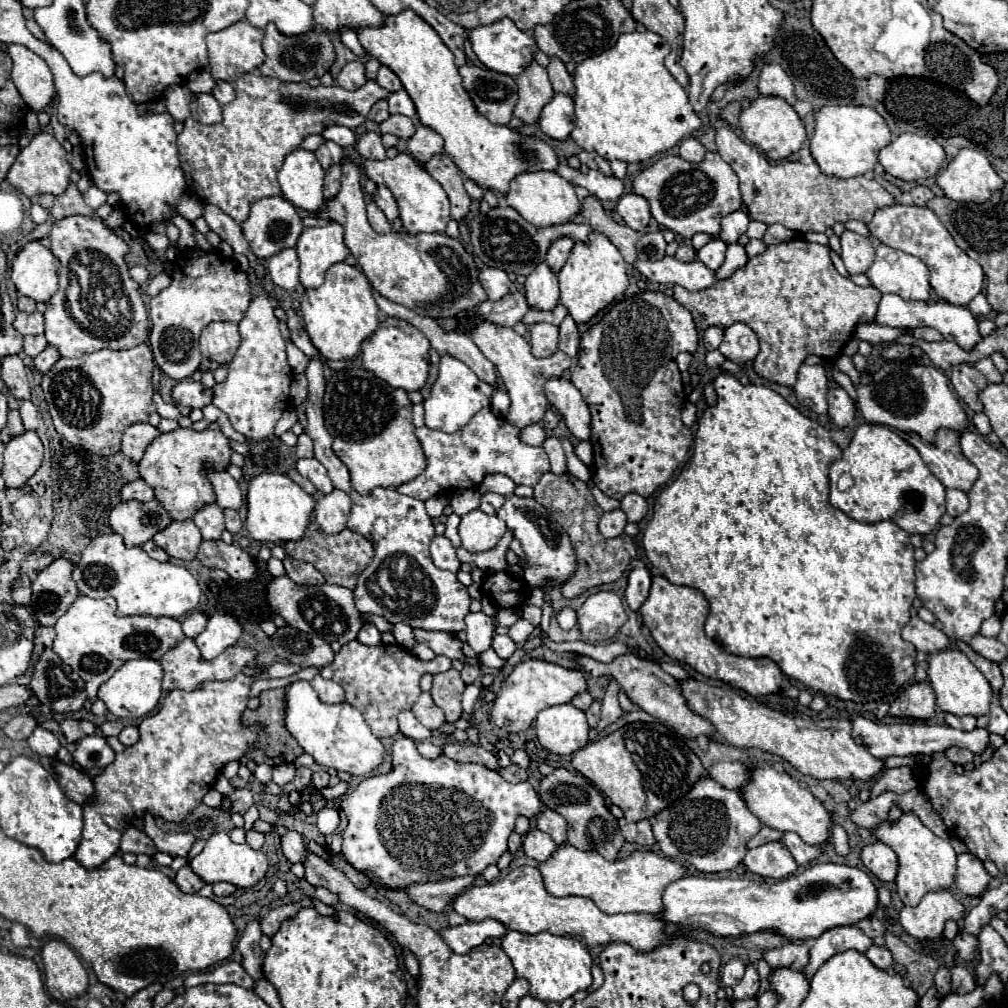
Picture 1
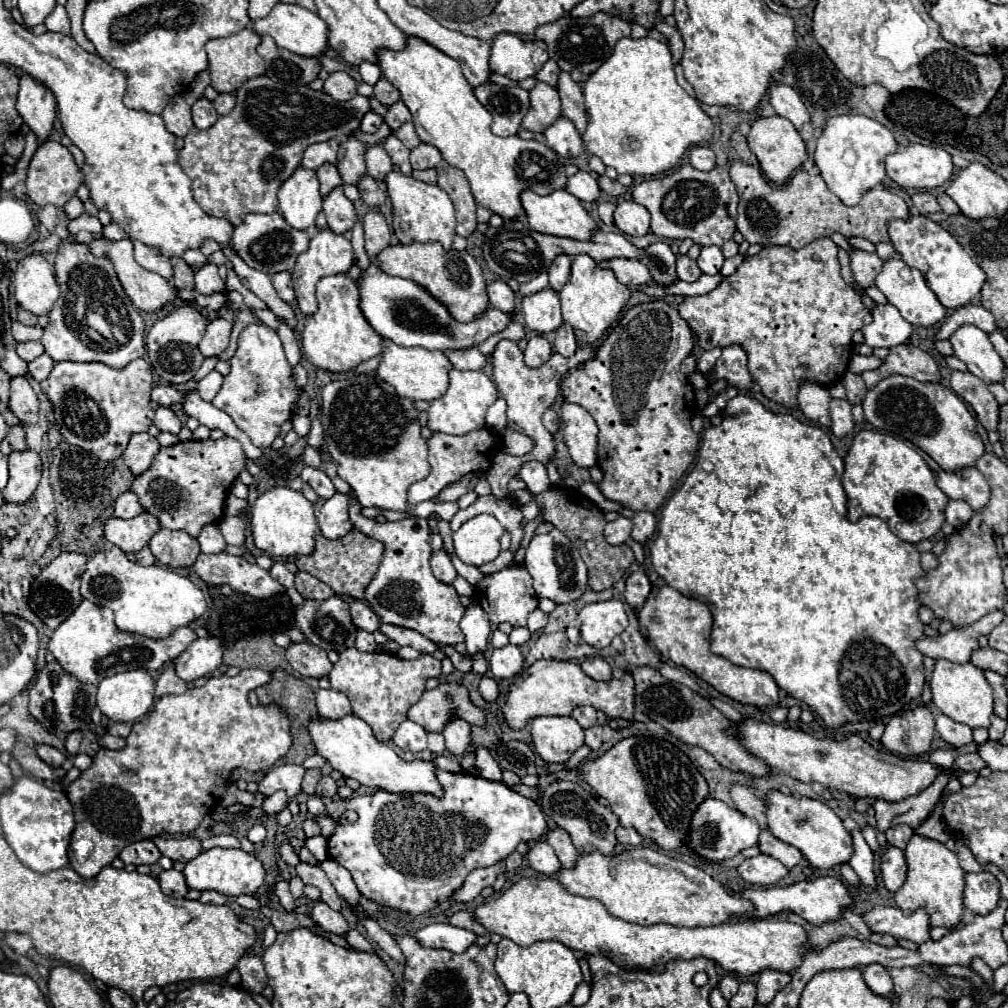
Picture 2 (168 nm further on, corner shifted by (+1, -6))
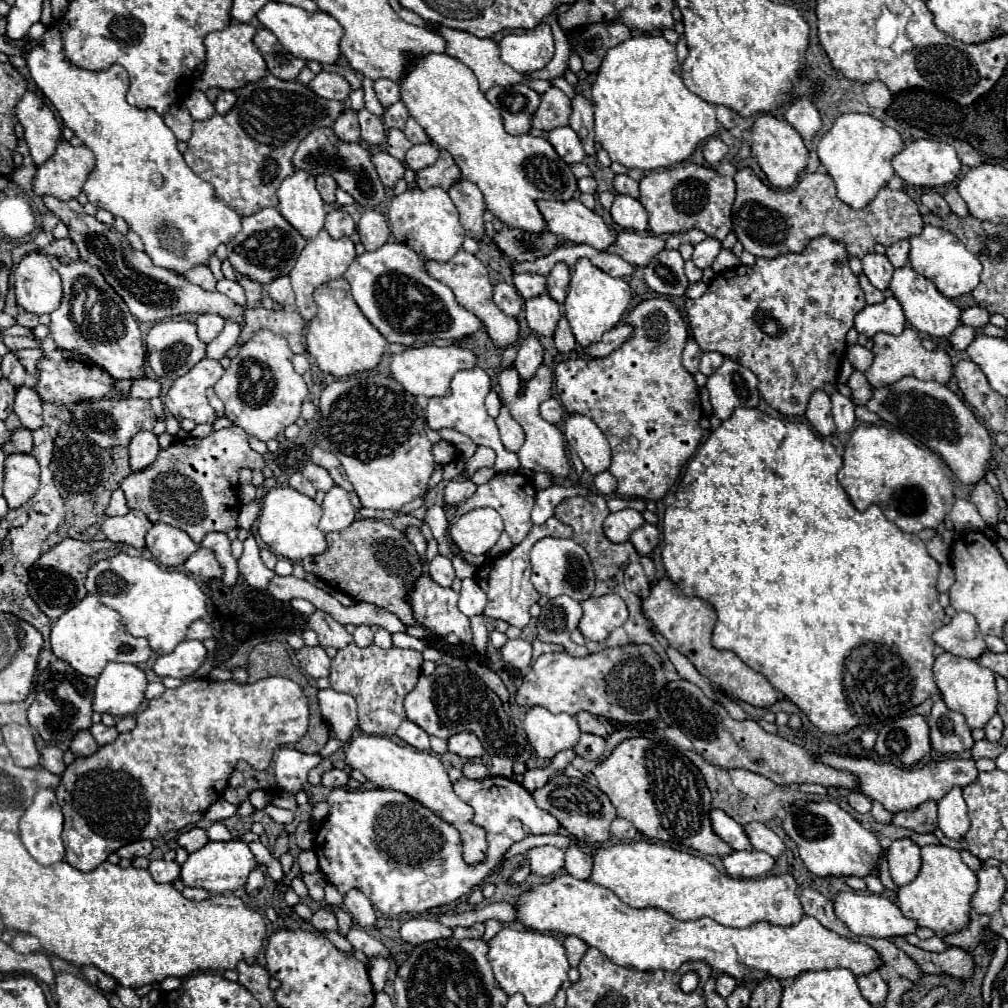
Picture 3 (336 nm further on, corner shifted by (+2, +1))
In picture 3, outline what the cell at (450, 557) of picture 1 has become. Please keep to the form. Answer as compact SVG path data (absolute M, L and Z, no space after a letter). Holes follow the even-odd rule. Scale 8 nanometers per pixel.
M436 556L430 564L428 564L428 572L432 576L434 582L438 582L440 586L450 586L454 580L454 566L452 560L448 556Z

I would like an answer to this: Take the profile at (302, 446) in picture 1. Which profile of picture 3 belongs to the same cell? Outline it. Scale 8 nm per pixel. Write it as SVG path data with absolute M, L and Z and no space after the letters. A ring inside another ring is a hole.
M316 446L316 448L312 448L312 462L318 464L318 466L324 466L324 468L332 474L334 482L336 482L338 486L342 486L342 488L348 490L350 500L352 500L352 506L354 506L356 510L362 508L360 502L358 502L358 496L356 496L356 492L354 492L354 488L352 488L352 484L346 480L344 472L342 472L342 468L340 468L340 462L336 460L336 456L334 456L332 452L326 452L326 450L322 450L322 448Z

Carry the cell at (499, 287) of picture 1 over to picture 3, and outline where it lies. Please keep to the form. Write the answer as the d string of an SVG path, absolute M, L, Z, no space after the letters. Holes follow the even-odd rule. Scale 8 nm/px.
M498 282L494 286L494 304L508 316L518 316L522 308L522 300L516 292L516 288L508 282Z

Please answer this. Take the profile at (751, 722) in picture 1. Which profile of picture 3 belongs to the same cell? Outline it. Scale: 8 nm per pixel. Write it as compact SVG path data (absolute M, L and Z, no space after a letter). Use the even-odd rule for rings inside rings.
M822 752L816 756L820 762L832 766L834 770L850 772L858 780L858 790L866 794L870 800L878 800L886 810L890 812L902 812L912 810L922 802L936 800L940 802L946 792L950 792L952 786L966 786L972 784L978 776L975 761L962 758L944 758L936 762L928 762L920 768L898 768L892 762L878 762L874 758L864 756L848 756L848 754L836 754L836 752Z

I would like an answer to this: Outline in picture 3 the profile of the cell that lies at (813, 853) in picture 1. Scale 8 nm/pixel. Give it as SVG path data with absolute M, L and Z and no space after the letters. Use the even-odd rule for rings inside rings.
M750 822L744 828L748 830L748 838L750 838L750 842L752 842L752 846L756 850L768 852L774 858L778 858L786 850L782 838L776 832L772 832L766 824L762 824L762 822Z

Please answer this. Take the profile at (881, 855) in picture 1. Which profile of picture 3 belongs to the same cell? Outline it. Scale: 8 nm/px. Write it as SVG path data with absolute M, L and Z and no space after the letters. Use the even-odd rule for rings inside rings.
M910 838L894 840L888 848L888 868L896 886L912 882L920 870L920 846Z

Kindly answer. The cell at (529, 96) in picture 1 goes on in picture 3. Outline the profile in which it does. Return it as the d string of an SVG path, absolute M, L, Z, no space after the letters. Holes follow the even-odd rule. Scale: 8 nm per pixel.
M552 86L540 96L540 106L532 116L532 128L554 130L558 126L566 126L570 112L570 98Z

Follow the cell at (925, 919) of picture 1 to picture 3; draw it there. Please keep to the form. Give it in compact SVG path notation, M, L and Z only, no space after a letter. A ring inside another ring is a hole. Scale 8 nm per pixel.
M840 892L834 898L836 916L858 936L874 936L874 938L890 938L890 936L906 936L914 934L918 924L912 918L906 918L900 908L880 894L852 894Z

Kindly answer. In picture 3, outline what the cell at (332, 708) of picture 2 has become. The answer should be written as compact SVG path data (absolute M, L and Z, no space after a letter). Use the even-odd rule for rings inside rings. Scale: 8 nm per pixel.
M332 688L318 690L318 704L322 718L336 732L340 742L346 742L352 734L352 728L358 724L356 700L346 692L336 692Z

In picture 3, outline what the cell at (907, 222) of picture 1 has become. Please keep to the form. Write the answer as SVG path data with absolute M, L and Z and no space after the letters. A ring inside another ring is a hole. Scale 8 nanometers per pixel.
M924 224L922 232L910 238L910 266L918 274L932 280L934 286L946 298L958 298L962 294L972 292L978 286L980 274L982 274L980 260L952 232L932 224Z

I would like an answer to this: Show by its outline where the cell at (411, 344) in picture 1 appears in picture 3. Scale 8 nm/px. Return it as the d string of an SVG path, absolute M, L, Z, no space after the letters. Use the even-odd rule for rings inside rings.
M420 346L420 348L406 348L402 354L392 356L390 362L390 370L392 376L404 386L406 392L418 396L444 396L450 390L450 380L458 370L464 368L472 368L476 364L476 356L462 348L462 346L448 346L448 348L440 348L440 346Z

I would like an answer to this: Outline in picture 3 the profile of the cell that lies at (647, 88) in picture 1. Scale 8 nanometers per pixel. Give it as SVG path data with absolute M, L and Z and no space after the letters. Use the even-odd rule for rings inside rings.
M638 36L610 48L592 84L592 104L596 144L626 168L656 170L678 164L718 130L714 106L684 86L676 48L662 36Z

